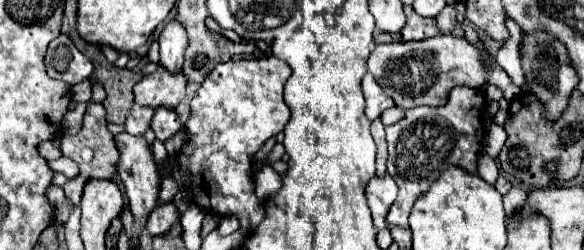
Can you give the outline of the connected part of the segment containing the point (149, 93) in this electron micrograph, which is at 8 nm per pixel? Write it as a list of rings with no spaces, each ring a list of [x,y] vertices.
[[[159,66],[153,74],[145,76],[135,88],[135,102],[141,106],[149,108],[159,108],[165,106],[169,110],[175,110],[179,102],[185,98],[185,86],[187,80],[185,76],[179,74],[169,74],[163,66]]]

